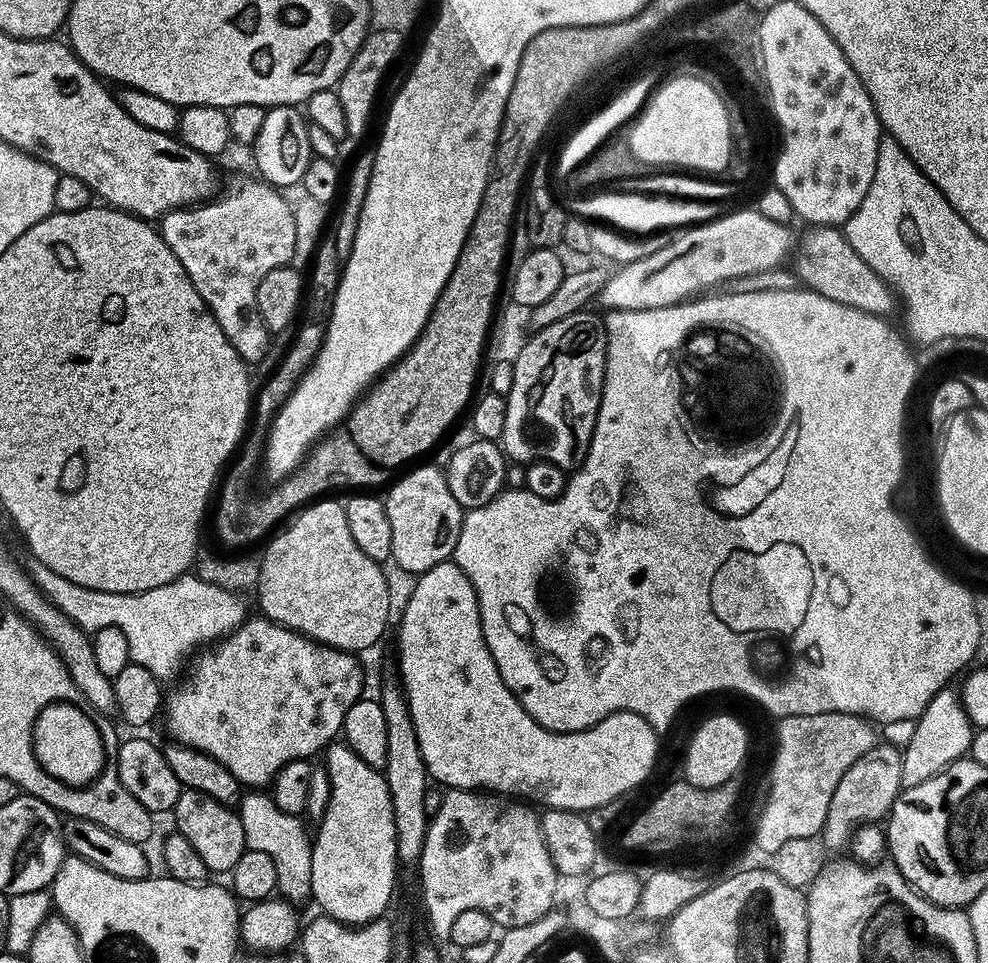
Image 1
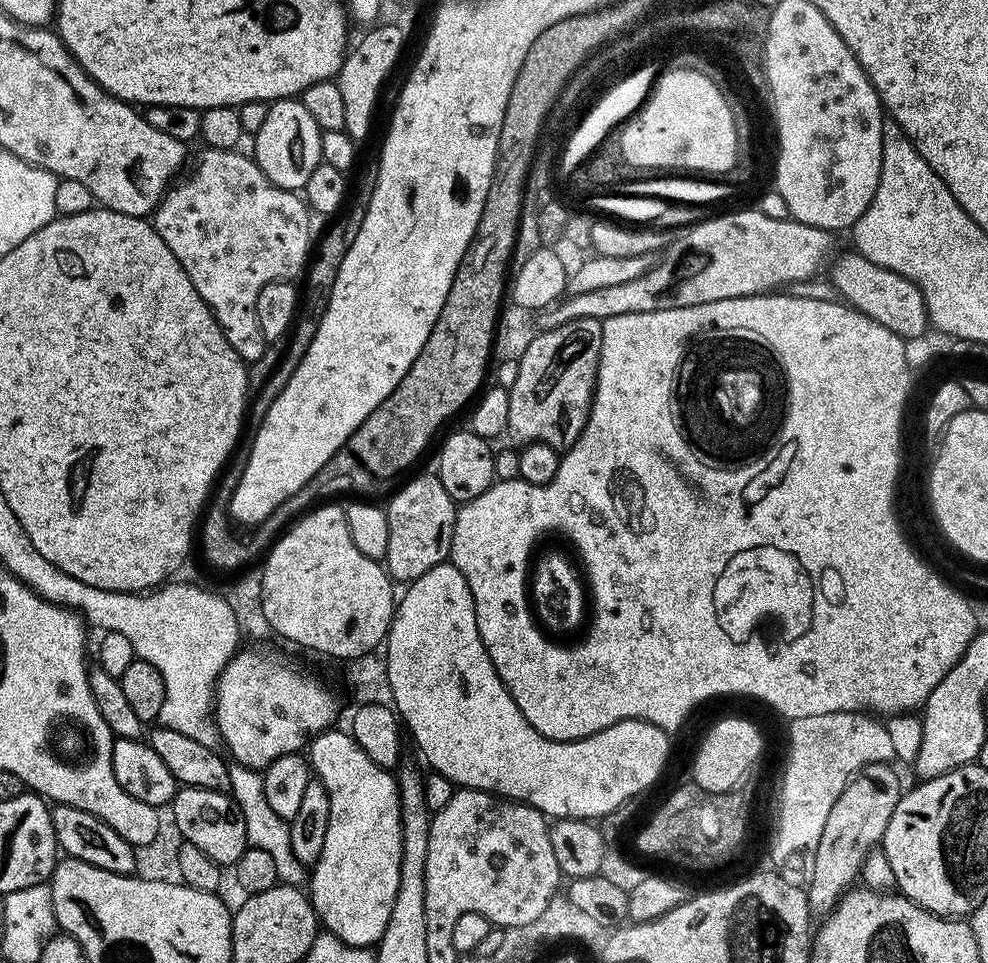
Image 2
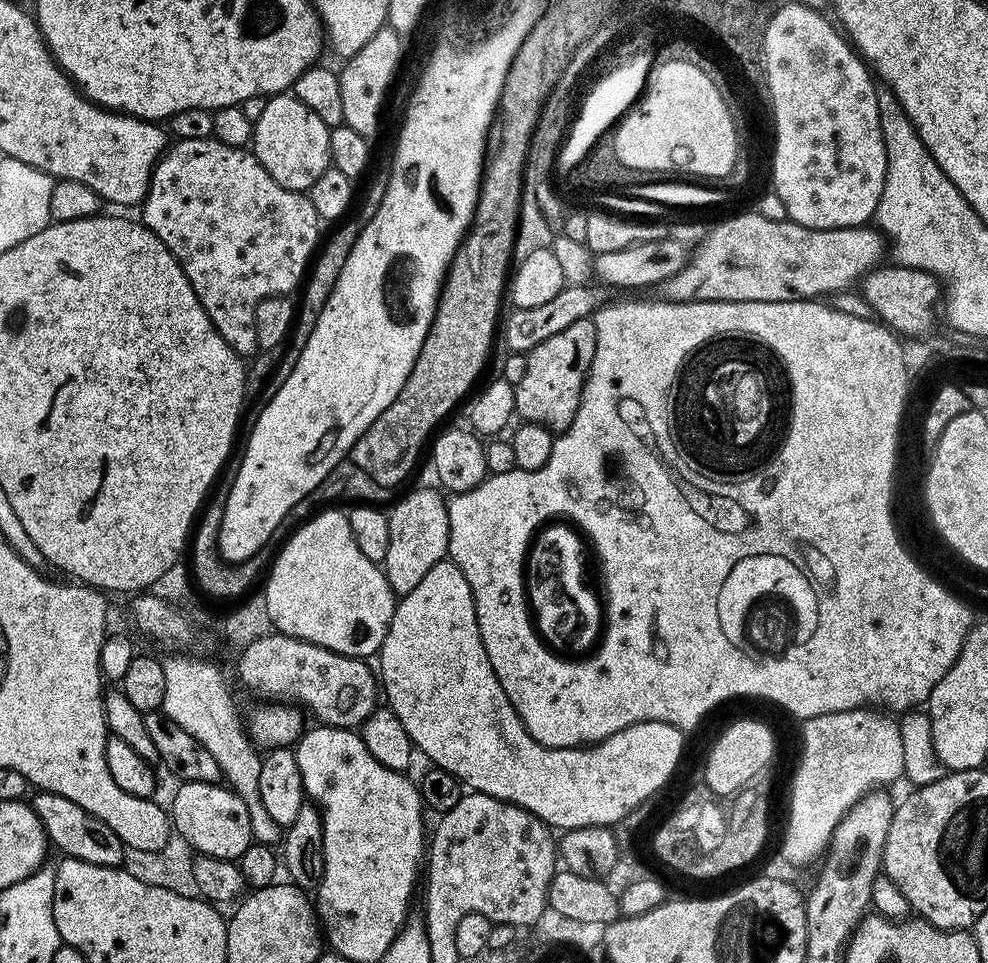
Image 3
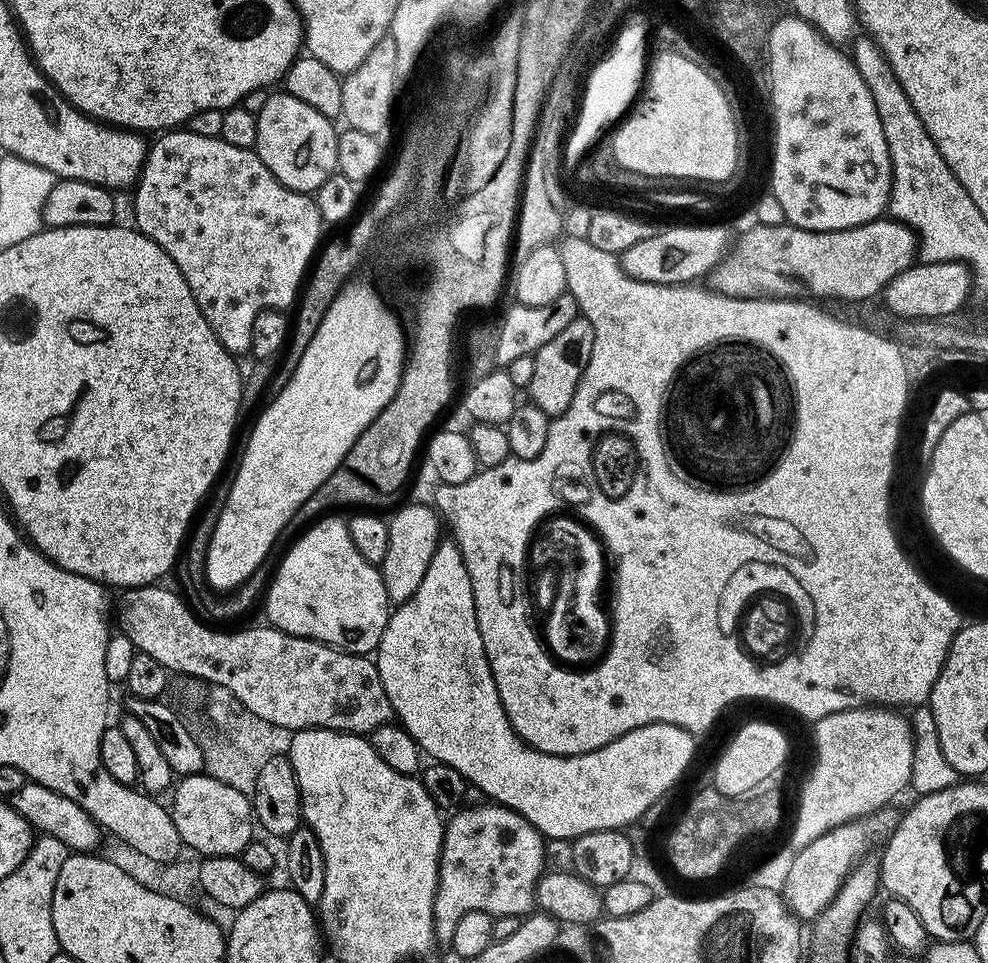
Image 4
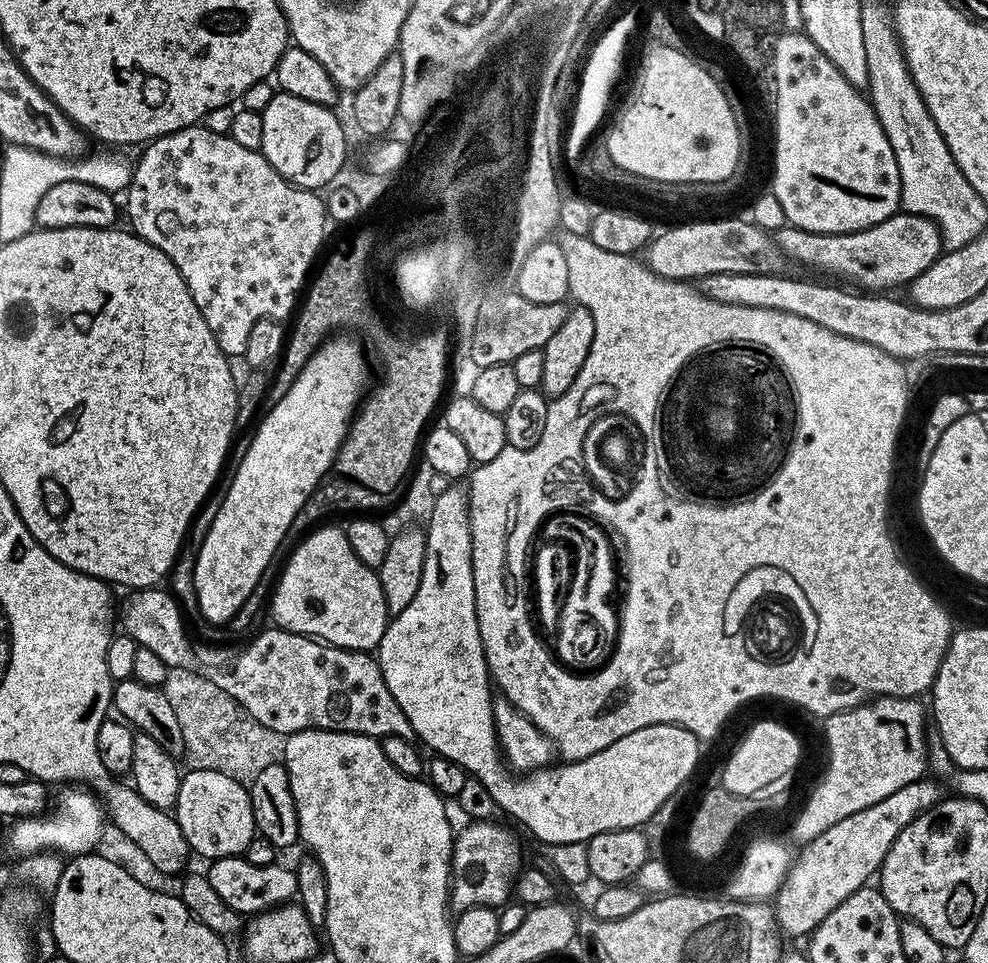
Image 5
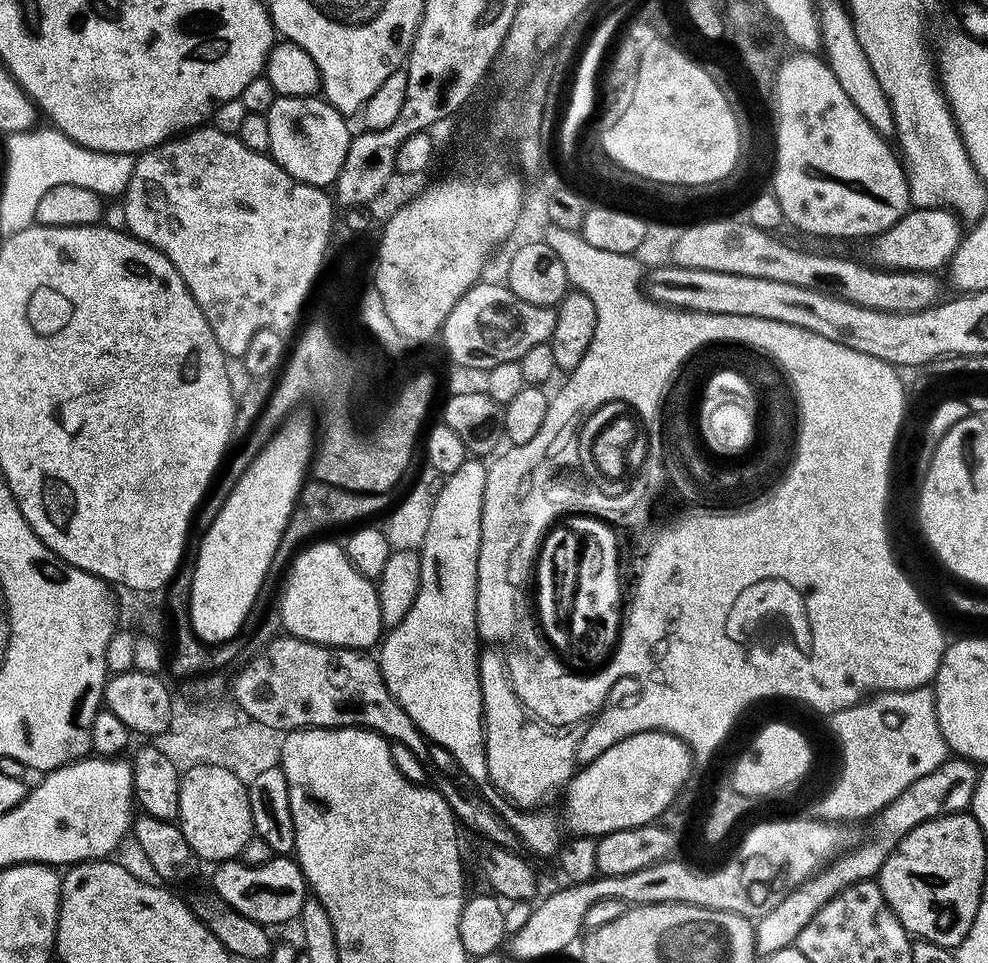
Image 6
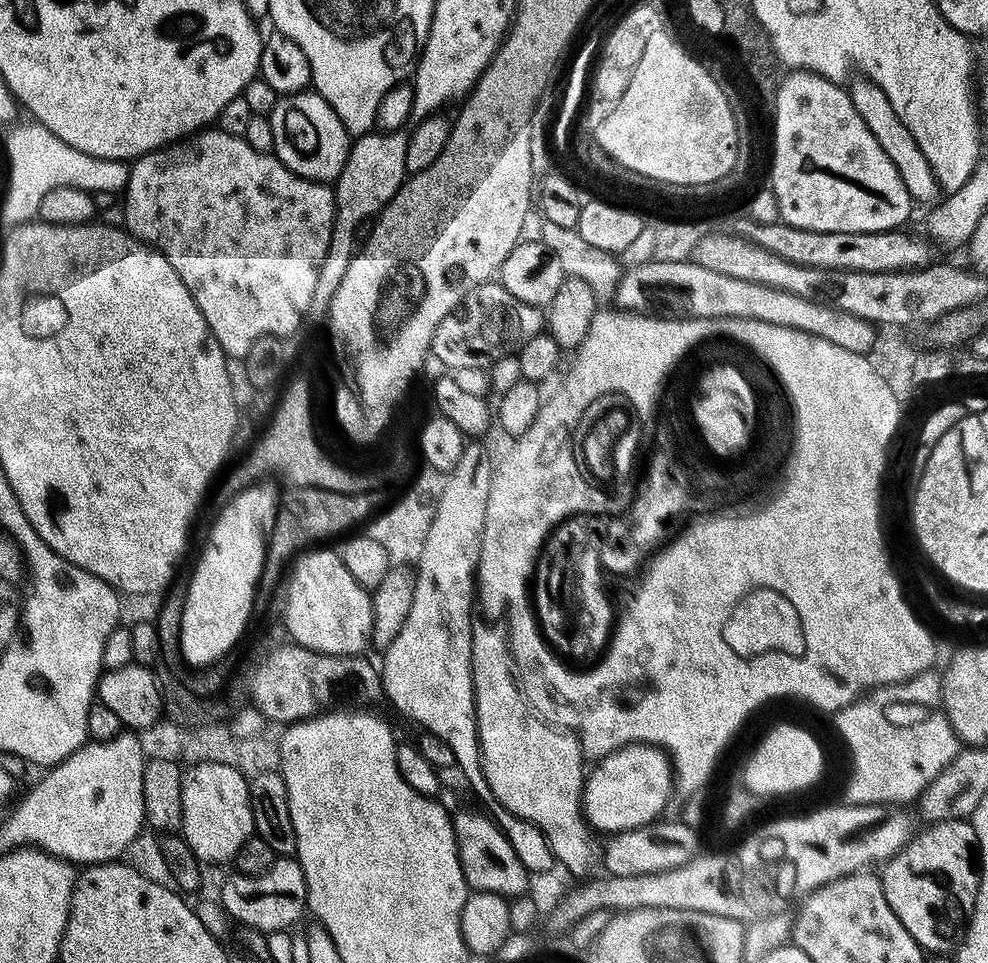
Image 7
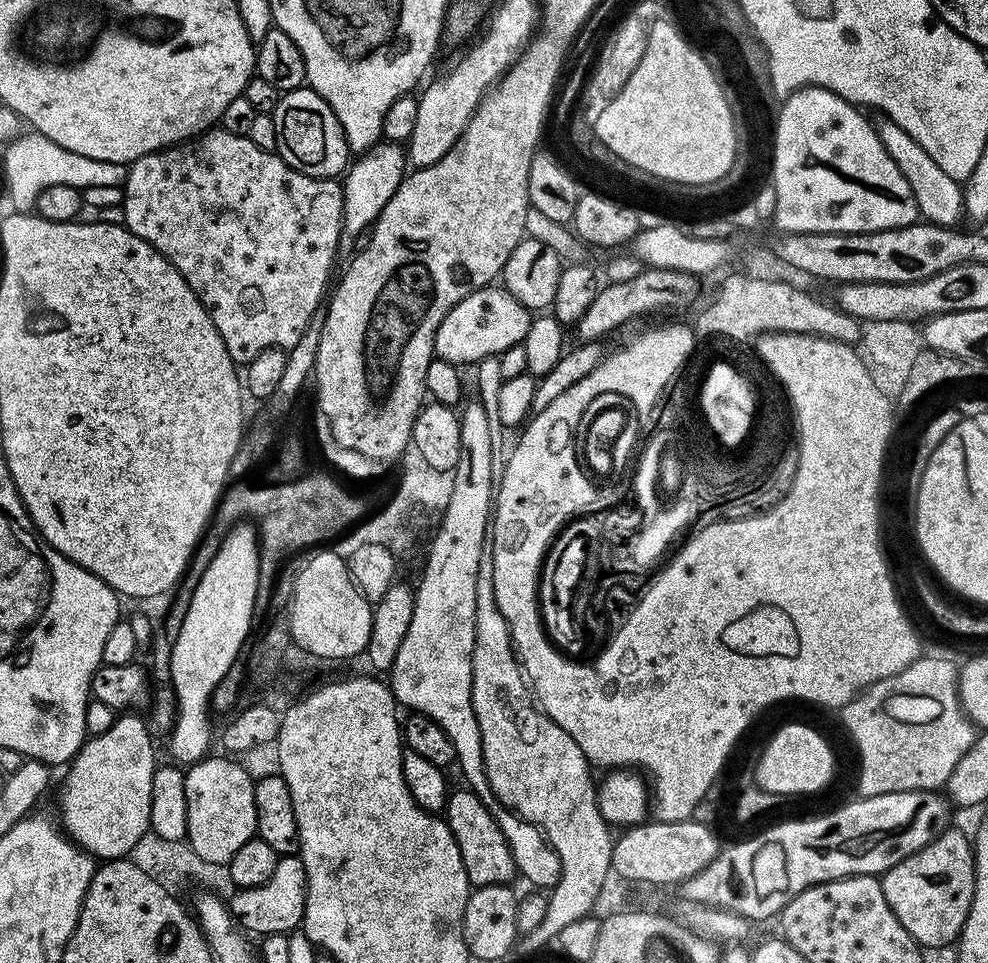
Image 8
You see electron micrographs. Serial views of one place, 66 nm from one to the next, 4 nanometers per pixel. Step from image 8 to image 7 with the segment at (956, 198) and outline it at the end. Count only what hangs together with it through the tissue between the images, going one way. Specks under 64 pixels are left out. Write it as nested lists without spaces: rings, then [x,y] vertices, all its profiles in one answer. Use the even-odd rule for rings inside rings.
[[[867,78],[859,79],[848,88],[851,102],[854,103],[854,110],[858,111],[871,134],[877,139],[886,156],[890,158],[890,162],[893,162],[894,168],[898,170],[899,177],[902,178],[903,185],[906,186],[913,201],[933,203],[939,197],[940,187],[934,178],[933,171],[930,170],[926,156],[922,154],[922,150],[918,149],[918,144],[910,134],[910,130],[906,129],[905,124],[898,118],[898,114],[894,112],[885,91]]]

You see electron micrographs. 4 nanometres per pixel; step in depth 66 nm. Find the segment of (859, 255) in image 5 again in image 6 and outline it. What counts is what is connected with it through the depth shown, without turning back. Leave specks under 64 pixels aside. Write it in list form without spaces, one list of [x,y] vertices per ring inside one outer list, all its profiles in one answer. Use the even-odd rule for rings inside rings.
[[[917,208],[905,212],[894,226],[890,226],[871,241],[873,265],[893,272],[931,272],[947,269],[955,256],[962,235],[962,221],[946,208]]]

